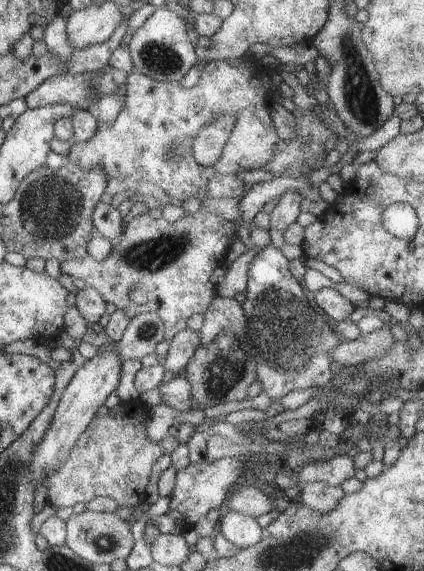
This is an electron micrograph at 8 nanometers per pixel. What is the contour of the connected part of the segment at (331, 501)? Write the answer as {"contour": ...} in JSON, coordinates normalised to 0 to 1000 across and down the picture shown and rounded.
{"contour":[[[762,844],[719,848],[700,862],[710,867],[710,883],[750,898],[788,895],[788,888],[797,886],[814,867],[802,851],[783,851]]]}

